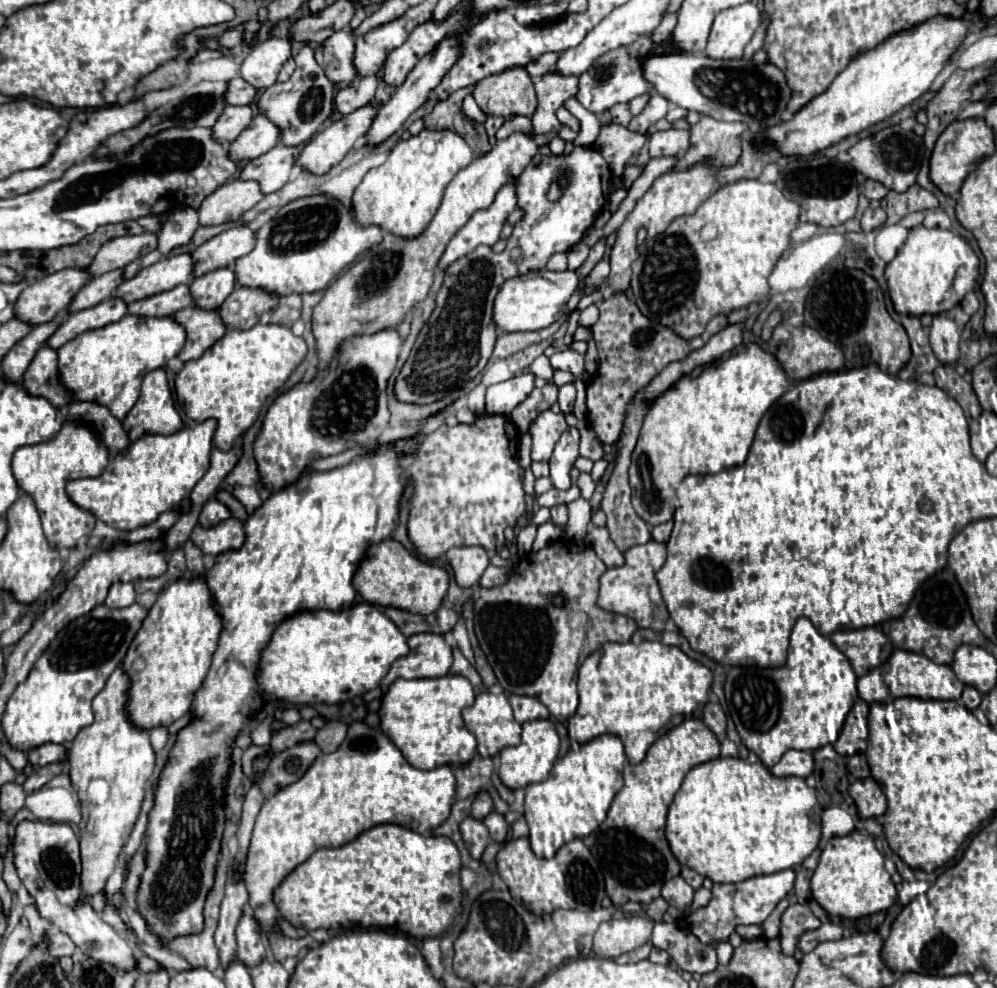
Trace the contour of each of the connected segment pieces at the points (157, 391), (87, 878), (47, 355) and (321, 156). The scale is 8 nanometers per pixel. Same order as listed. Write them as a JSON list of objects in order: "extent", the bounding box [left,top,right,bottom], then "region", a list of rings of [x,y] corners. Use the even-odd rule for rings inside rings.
[{"extent":[122,370,182,442],"region":[[[152,370],[142,380],[140,398],[128,416],[122,420],[130,442],[144,434],[174,434],[182,428],[182,418],[174,408],[166,372]]]},{"extent":[68,668,154,904],"region":[[[122,668],[114,670],[108,678],[104,690],[92,700],[94,724],[86,726],[74,738],[68,750],[70,778],[78,790],[82,820],[80,820],[80,852],[82,852],[82,894],[80,904],[84,904],[90,896],[102,892],[110,874],[116,868],[118,854],[126,844],[140,808],[144,800],[146,782],[154,770],[154,750],[150,746],[150,734],[130,724],[126,716],[126,700],[128,700],[130,680],[122,672]],[[94,778],[104,778],[110,784],[110,800],[104,806],[94,806],[86,802],[86,786]]]},{"extent":[22,346,72,408],"region":[[[42,346],[36,356],[32,358],[32,364],[28,366],[28,372],[24,372],[22,382],[32,396],[44,396],[46,400],[52,400],[56,408],[66,406],[72,402],[72,396],[68,390],[64,390],[58,382],[58,358],[56,350]]]},{"extent":[296,104,378,174],"region":[[[368,104],[368,106],[362,106],[358,108],[356,112],[340,118],[338,122],[332,122],[330,126],[326,126],[322,132],[318,132],[306,146],[304,150],[300,152],[300,156],[296,158],[296,164],[302,166],[306,172],[312,172],[312,174],[326,174],[332,166],[336,166],[344,156],[346,152],[350,152],[358,142],[360,138],[364,138],[364,134],[368,132],[374,116],[376,116],[378,108]]]}]

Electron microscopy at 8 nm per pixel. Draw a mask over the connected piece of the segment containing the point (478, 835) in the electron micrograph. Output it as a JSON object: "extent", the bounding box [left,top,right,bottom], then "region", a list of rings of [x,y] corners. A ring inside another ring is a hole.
{"extent":[460,818,492,858],"region":[[[466,818],[462,824],[460,824],[460,832],[462,832],[462,838],[464,842],[468,844],[468,850],[472,854],[472,858],[482,858],[486,846],[492,842],[490,834],[488,834],[488,828],[476,820],[476,818]]]}

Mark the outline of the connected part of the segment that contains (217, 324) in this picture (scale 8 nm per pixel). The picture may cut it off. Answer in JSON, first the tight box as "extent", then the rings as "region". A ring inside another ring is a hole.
{"extent":[174,306,226,362],"region":[[[188,306],[176,312],[174,320],[186,330],[186,344],[178,354],[182,362],[200,358],[226,332],[226,326],[222,324],[216,310],[200,310],[196,306]]]}

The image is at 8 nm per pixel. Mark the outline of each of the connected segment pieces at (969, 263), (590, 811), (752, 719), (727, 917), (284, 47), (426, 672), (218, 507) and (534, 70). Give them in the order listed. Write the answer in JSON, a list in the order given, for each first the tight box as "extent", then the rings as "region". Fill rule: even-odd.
[{"extent":[886,226,980,314],"region":[[[916,226],[910,230],[908,240],[896,254],[896,258],[886,266],[886,280],[894,310],[898,314],[942,314],[977,287],[980,260],[972,246],[960,236],[942,230]]]},{"extent":[524,734,626,858],"region":[[[604,734],[604,736],[598,736],[598,738],[582,744],[578,750],[568,750],[568,754],[554,764],[548,780],[530,784],[526,788],[524,818],[530,826],[530,844],[532,844],[532,852],[536,856],[552,858],[564,842],[570,842],[574,838],[586,838],[590,832],[594,832],[604,822],[614,796],[622,788],[624,760],[626,760],[626,754],[624,754],[624,746],[622,746],[620,738],[612,736],[612,734]]]},{"extent":[724,618,856,768],"region":[[[798,618],[790,636],[788,662],[780,668],[730,668],[726,674],[724,694],[728,712],[736,724],[736,730],[744,742],[744,746],[754,752],[764,766],[772,768],[786,750],[816,750],[824,744],[834,744],[846,714],[850,712],[856,692],[856,674],[848,662],[848,658],[830,642],[830,638],[822,636],[808,618]]]},{"extent":[686,870,794,944],"region":[[[782,870],[768,876],[754,876],[738,884],[714,884],[712,900],[708,906],[686,916],[686,928],[700,938],[704,944],[716,944],[718,940],[728,940],[738,924],[762,924],[764,918],[776,908],[780,900],[788,896],[794,888],[794,870]]]},{"extent":[240,38,292,90],"region":[[[268,38],[260,42],[242,62],[240,76],[256,90],[264,90],[276,82],[282,64],[292,56],[288,38]]]},{"extent":[382,634,452,692],"region":[[[414,634],[408,638],[410,654],[398,658],[386,678],[382,680],[382,692],[396,678],[440,678],[446,676],[452,666],[452,648],[440,634]]]},{"extent":[198,498,232,528],"region":[[[210,498],[210,500],[204,504],[202,512],[200,512],[198,524],[200,524],[202,528],[210,528],[210,526],[216,526],[218,522],[222,522],[222,520],[226,520],[226,518],[230,518],[230,516],[232,516],[232,514],[230,514],[230,510],[228,510],[224,504],[220,504],[216,498]]]},{"extent":[526,52,560,76],"region":[[[548,52],[548,54],[540,56],[538,60],[534,60],[532,64],[526,66],[528,74],[530,74],[530,76],[544,76],[544,74],[548,74],[548,72],[554,68],[558,56],[560,56],[560,54],[554,54],[554,52]]]}]

